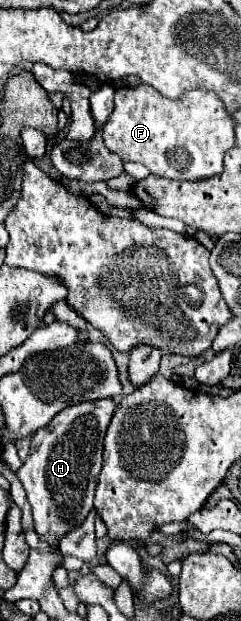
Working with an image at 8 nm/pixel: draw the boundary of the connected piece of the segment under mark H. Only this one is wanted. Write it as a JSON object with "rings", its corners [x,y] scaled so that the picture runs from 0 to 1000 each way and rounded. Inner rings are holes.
{"rings":[[[469,643],[353,646],[278,655],[228,668],[195,688],[137,700],[120,736],[71,758],[137,816],[145,855],[228,881],[245,878],[245,868],[278,855],[311,852],[386,820],[386,797],[419,758],[427,707],[477,659],[485,649]]]}

